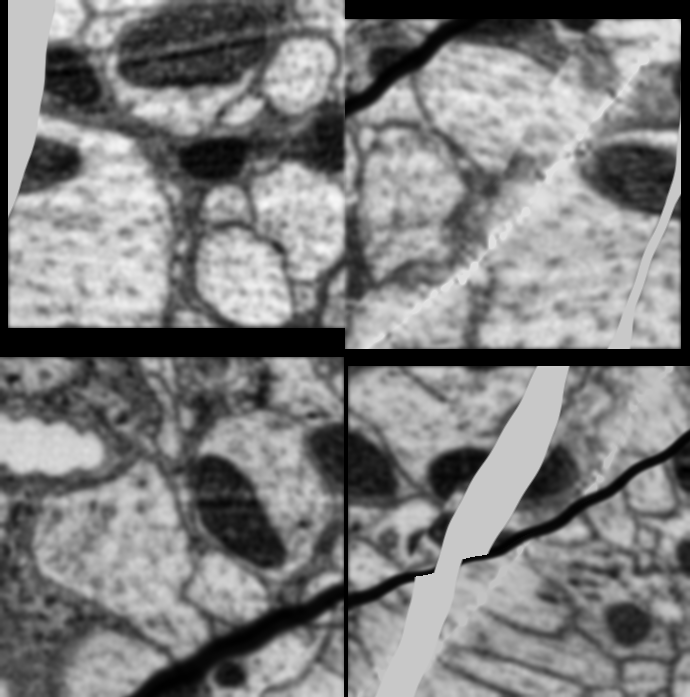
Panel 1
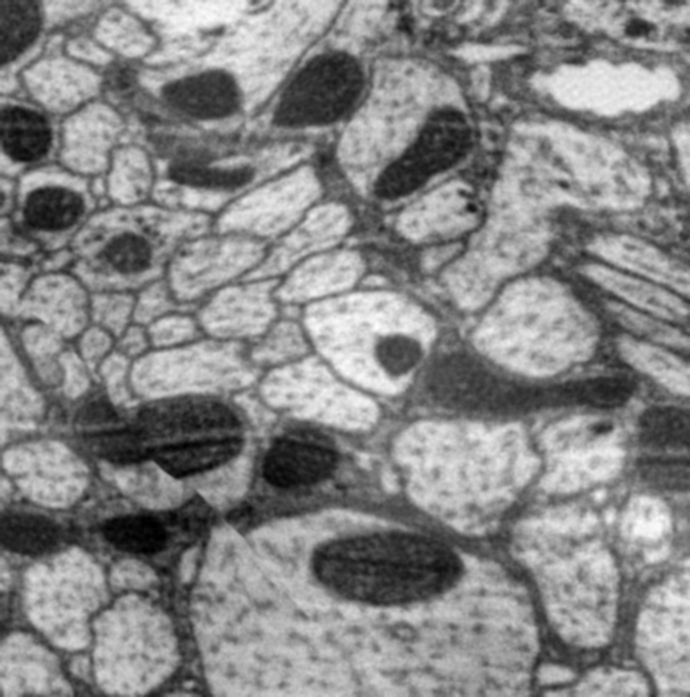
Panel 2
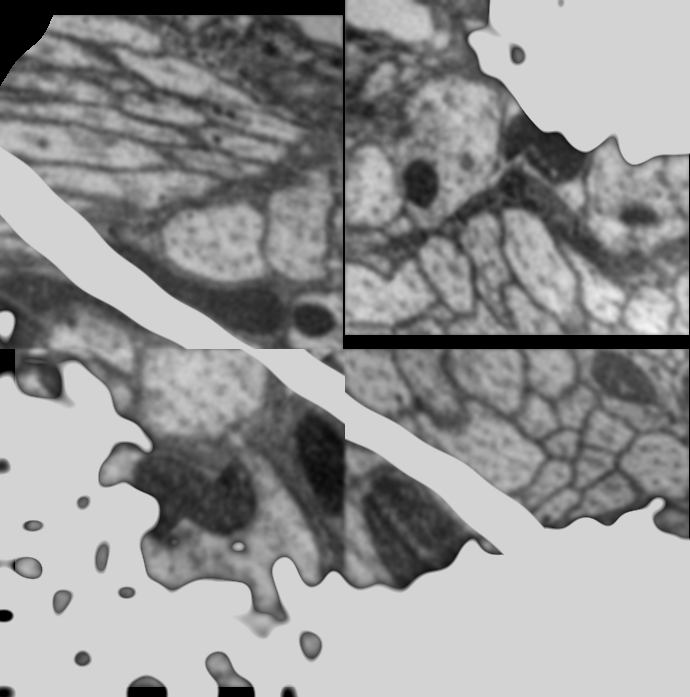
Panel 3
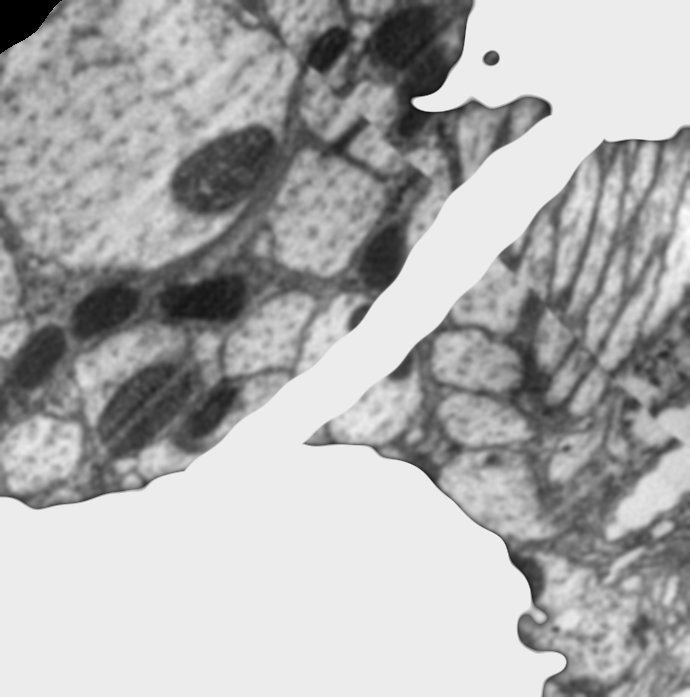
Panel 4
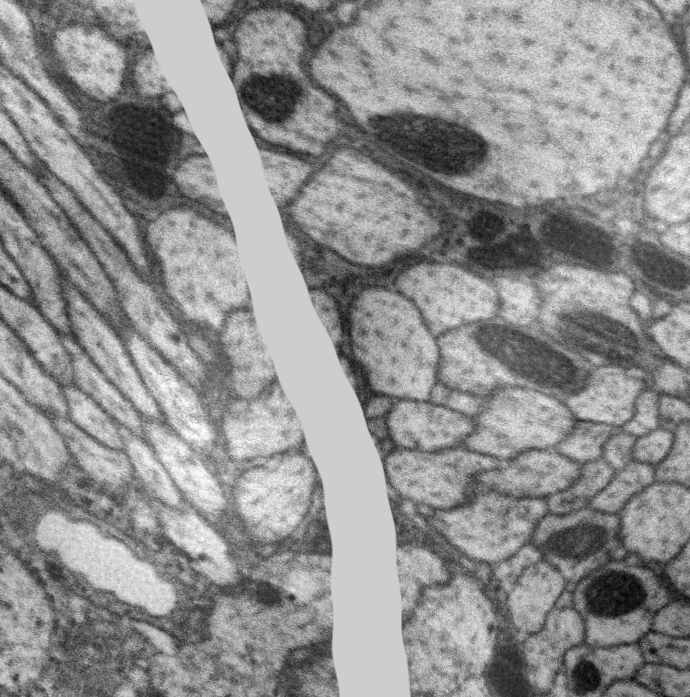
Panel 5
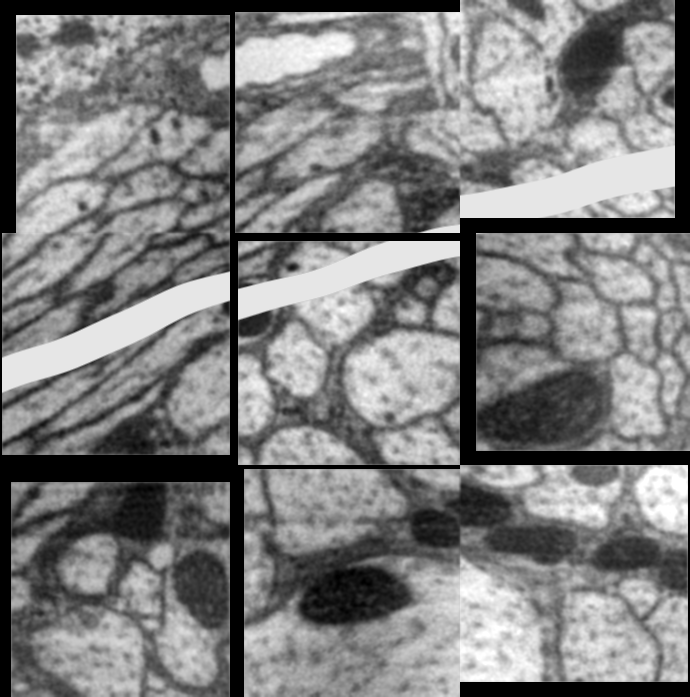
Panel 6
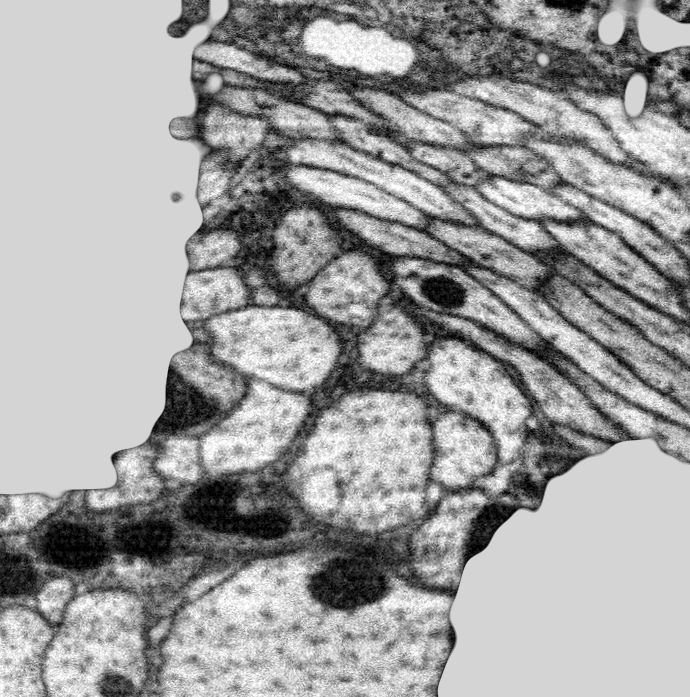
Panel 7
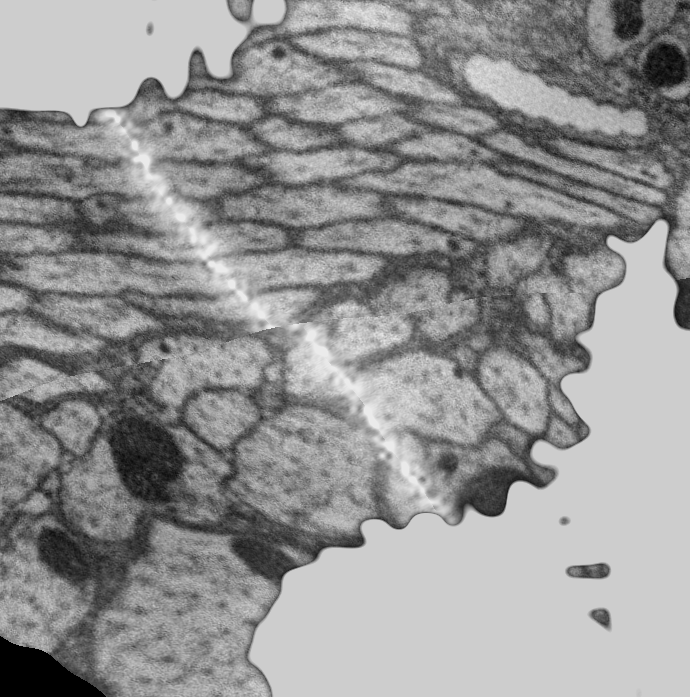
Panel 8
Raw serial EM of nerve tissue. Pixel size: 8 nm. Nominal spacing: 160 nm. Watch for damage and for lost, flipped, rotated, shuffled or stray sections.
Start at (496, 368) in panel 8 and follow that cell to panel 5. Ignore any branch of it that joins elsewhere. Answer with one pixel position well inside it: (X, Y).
(428, 427)

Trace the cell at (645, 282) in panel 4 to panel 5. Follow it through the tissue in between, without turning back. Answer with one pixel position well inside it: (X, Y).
(111, 469)

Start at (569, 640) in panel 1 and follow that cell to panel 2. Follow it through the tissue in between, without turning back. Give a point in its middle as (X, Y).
(153, 302)

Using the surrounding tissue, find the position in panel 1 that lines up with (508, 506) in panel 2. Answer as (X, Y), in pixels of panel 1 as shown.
(478, 144)

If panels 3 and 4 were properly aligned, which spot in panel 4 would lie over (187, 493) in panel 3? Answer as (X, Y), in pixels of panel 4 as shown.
(245, 179)

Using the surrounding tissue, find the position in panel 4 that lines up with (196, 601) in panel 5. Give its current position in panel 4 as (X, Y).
(563, 565)

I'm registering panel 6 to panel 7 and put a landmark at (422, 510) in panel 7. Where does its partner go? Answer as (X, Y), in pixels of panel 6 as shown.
(289, 547)

